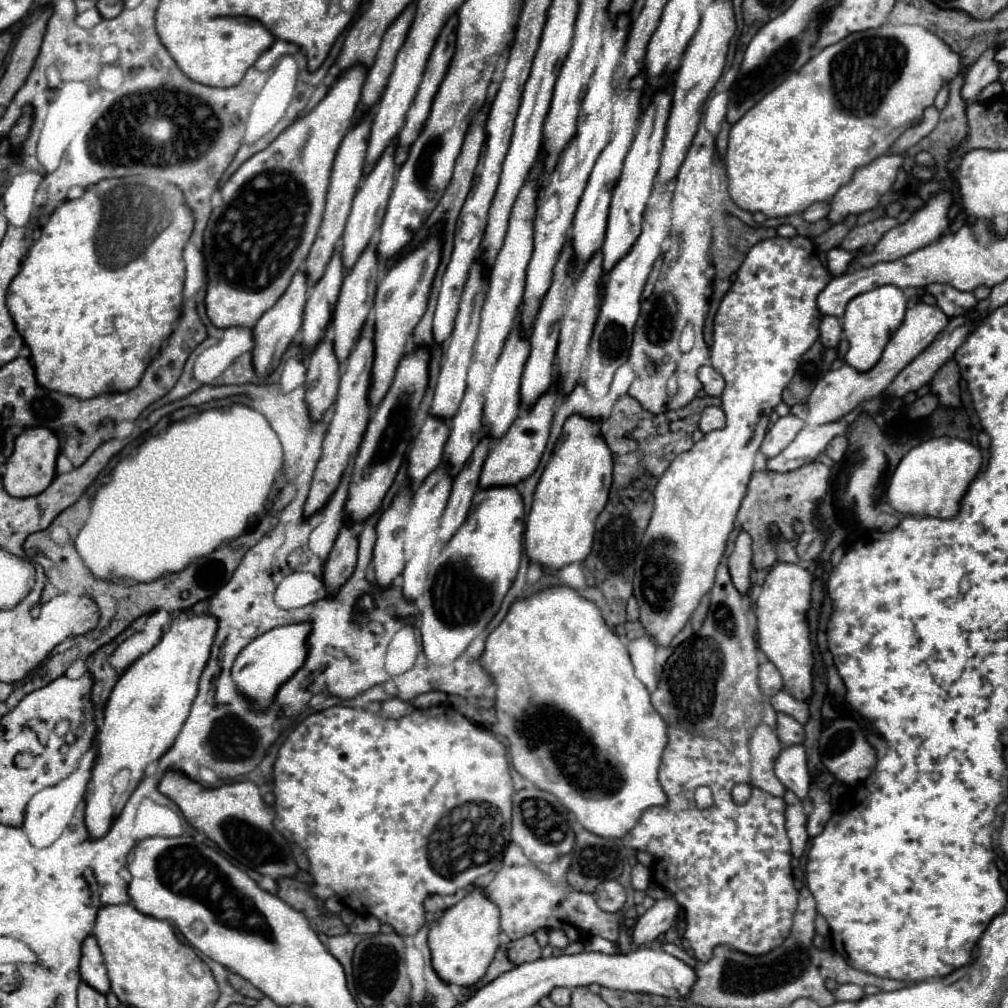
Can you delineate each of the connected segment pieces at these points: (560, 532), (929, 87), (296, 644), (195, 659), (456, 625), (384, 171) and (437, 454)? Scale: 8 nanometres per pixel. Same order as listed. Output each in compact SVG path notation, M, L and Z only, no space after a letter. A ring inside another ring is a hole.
M578 414L566 420L562 436L536 486L532 510L526 520L526 554L530 564L540 564L556 572L566 564L584 562L590 554L594 520L604 510L612 484L612 454L598 434L598 420L586 420Z
M888 22L880 28L850 34L820 50L730 128L724 156L730 198L742 210L764 212L770 218L792 216L814 202L830 200L840 186L852 180L858 166L886 154L904 130L920 122L924 108L934 104L940 86L958 72L960 58L922 26Z
M298 622L290 626L278 626L268 630L266 634L252 640L236 658L232 666L232 680L236 684L236 690L250 700L252 710L260 712L266 710L280 686L292 678L294 672L298 672L304 666L304 660L308 656L308 636L312 634L310 622Z
M178 614L170 630L164 632L160 644L136 660L118 678L104 706L104 722L94 734L98 756L84 794L84 822L90 840L102 838L110 830L114 818L122 812L126 800L144 778L144 768L174 744L198 694L198 678L208 662L214 634L216 618L208 614L200 614L196 618ZM124 768L130 770L130 782L118 800L114 800L112 780Z
M514 486L478 490L466 522L442 548L426 578L420 632L430 662L452 664L496 616L520 566L522 536L524 504L518 490Z
M388 146L384 150L382 158L376 162L374 170L366 178L362 178L358 194L356 194L354 204L352 204L352 212L350 212L346 228L344 228L344 236L342 236L340 256L342 256L342 264L344 264L346 270L350 270L356 264L356 258L360 258L360 254L364 252L364 248L370 244L372 234L380 228L380 222L384 218L384 210L388 206L388 196L390 196L392 186L394 186L396 170L398 170L398 166L394 164L394 146Z
M428 416L408 454L410 488L418 490L430 472L440 466L444 442L448 440L448 422Z

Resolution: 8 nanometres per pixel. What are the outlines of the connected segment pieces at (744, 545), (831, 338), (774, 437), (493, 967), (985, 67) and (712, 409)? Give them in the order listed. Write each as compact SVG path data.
M744 530L736 538L736 546L728 558L728 568L736 590L740 594L746 594L750 588L750 570L752 570L752 538Z
M824 316L820 324L820 342L826 348L836 348L840 342L840 334L842 334L840 320L836 316Z
M788 414L788 416L782 416L778 418L778 422L766 432L766 438L762 442L762 452L772 458L776 456L778 452L782 452L794 438L796 434L804 428L804 420L794 416L794 414Z
M498 950L496 958L494 958L494 962L490 964L490 968L488 968L486 976L482 978L482 982L484 982L484 984L486 984L486 982L492 982L494 978L498 978L500 974L504 974L504 972L508 972L508 970L512 970L512 968L514 968L514 964L508 962L508 956L504 954L504 950Z
M998 46L988 48L988 50L976 60L976 64L972 64L970 70L966 72L964 86L962 86L962 96L964 96L966 102L974 102L976 96L984 90L984 86L988 86L990 82L996 82L996 80L998 80L1000 64L998 64L998 60L994 58L994 56L996 56L996 50L998 50Z
M708 406L704 412L702 412L702 420L700 420L700 430L706 434L706 432L712 432L712 430L720 430L726 426L726 416L724 416L724 410L718 408L718 406Z

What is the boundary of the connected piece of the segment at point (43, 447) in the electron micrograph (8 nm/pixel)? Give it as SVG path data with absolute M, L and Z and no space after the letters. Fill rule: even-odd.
M28 428L14 440L14 452L6 462L6 474L2 478L4 490L14 498L28 498L44 492L56 476L56 458L60 442L48 428Z

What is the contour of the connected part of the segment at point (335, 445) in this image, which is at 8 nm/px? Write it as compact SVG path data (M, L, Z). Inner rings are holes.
M368 324L362 330L360 340L356 342L352 354L348 356L348 364L344 364L344 374L340 378L340 390L338 390L338 398L336 398L336 410L332 416L332 422L328 424L328 432L322 444L322 456L316 464L316 472L312 478L312 486L310 486L310 494L308 500L304 504L304 516L312 516L316 512L320 512L326 502L330 500L330 496L334 494L334 490L340 484L340 478L350 462L350 456L358 450L364 430L368 426L368 418L370 418L370 406L368 406L368 388L370 388L370 372L372 372L372 358L374 358L374 346L372 346L372 326Z

